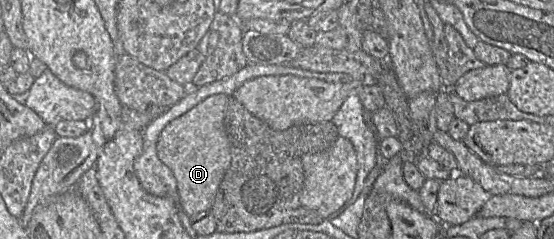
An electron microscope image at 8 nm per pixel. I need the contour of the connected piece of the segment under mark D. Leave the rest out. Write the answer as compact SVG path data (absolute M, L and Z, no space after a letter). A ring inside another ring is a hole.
M229 96L207 97L161 131L157 145L158 158L173 172L180 206L188 217L210 210L218 187L231 162L224 117Z

